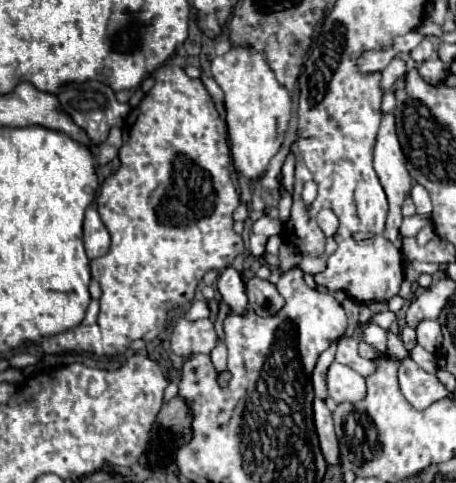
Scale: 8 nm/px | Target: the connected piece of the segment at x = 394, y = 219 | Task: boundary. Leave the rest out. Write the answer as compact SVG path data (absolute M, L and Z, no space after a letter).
M386 113L380 123L380 131L376 137L376 147L374 147L374 169L380 177L380 183L390 203L384 237L394 241L396 229L402 223L400 207L412 189L412 179L404 163L404 153L398 143L396 121L392 113Z

